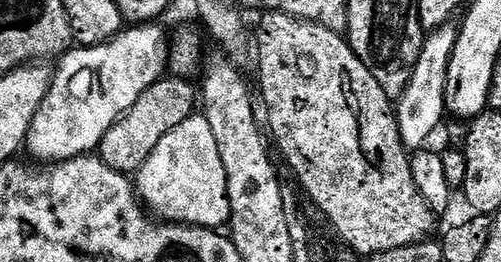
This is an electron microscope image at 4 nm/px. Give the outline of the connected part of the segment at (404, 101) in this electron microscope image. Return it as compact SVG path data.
M452 23L442 24L441 27L432 29L426 35L421 46L419 62L409 79L405 92L396 101L395 115L401 142L409 150L421 150L433 136L433 131L441 124L441 119L446 119L445 87L447 86L447 70L451 62L451 54L455 50L458 29Z

